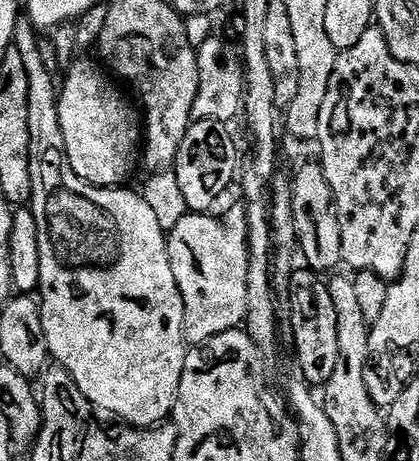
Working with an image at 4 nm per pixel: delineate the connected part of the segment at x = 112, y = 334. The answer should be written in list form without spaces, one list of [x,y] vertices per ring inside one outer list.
[[[36,33],[23,35],[23,42],[28,47],[19,48],[22,55],[22,63],[26,63],[26,71],[30,79],[30,131],[32,135],[32,152],[38,169],[38,181],[44,184],[48,192],[48,206],[42,215],[42,233],[40,239],[41,255],[41,279],[38,288],[38,300],[40,302],[40,314],[42,325],[46,327],[46,341],[50,343],[52,361],[57,366],[63,367],[71,373],[74,383],[78,383],[78,391],[90,399],[90,403],[96,406],[97,410],[105,414],[113,413],[116,419],[133,427],[155,427],[167,422],[173,416],[178,399],[178,391],[182,383],[182,371],[188,358],[190,348],[188,341],[184,338],[184,304],[182,295],[178,291],[178,283],[174,279],[174,267],[170,267],[170,255],[168,254],[168,239],[165,229],[159,225],[158,219],[150,203],[139,192],[131,193],[128,187],[105,187],[102,185],[91,185],[86,183],[67,165],[63,152],[58,151],[64,144],[62,127],[60,126],[60,95],[58,92],[58,81],[48,74],[48,65],[44,62],[44,53],[40,50],[40,37]]]

